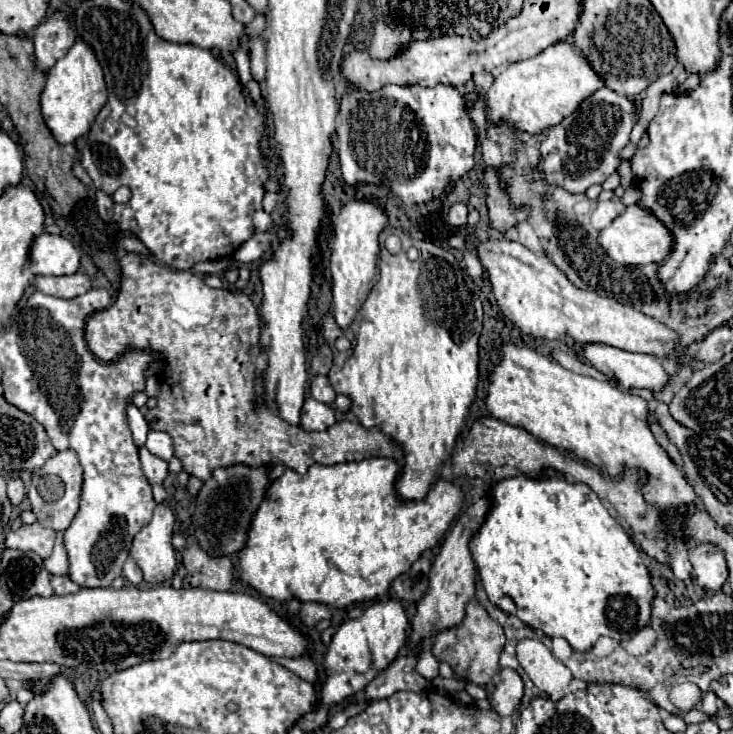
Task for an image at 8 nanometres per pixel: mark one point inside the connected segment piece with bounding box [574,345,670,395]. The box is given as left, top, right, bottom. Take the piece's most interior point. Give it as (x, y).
(630, 370)

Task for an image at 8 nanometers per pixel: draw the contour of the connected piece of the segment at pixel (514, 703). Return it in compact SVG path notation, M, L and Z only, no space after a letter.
M502 669L496 679L496 689L490 697L492 709L500 717L508 717L520 707L522 695L524 695L524 685L522 685L520 675L512 669Z

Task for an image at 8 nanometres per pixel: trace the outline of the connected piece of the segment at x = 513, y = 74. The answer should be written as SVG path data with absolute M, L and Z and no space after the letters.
M560 41L546 47L536 57L518 61L498 73L486 93L486 111L492 121L508 119L514 127L528 133L542 133L552 125L558 125L564 117L572 115L580 101L588 99L596 89L602 89L602 77L576 53L572 43Z

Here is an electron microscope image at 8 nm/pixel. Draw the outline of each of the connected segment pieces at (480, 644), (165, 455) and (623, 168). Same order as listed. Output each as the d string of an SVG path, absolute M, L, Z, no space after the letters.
M470 601L466 607L464 621L456 629L438 633L432 653L438 661L446 661L452 669L456 669L456 673L464 681L470 681L476 685L486 685L498 673L498 655L504 647L504 641L506 639L504 639L502 627L490 619L490 615L486 613L486 609L480 603Z
M150 431L146 447L148 447L148 451L152 455L156 455L156 457L160 457L164 461L170 461L174 457L174 445L172 445L172 439L170 439L168 433Z
M630 159L622 161L617 172L620 173L620 179L622 179L622 187L624 189L628 189L628 187L634 185L634 171L632 171L632 165L630 165Z

